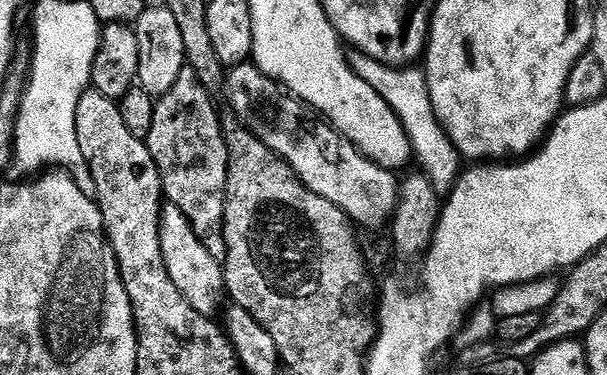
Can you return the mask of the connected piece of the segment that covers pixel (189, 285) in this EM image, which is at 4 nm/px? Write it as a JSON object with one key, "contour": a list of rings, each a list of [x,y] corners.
{"contour":[[[168,204],[161,207],[161,231],[159,232],[159,244],[163,252],[163,260],[167,264],[169,279],[179,288],[183,300],[195,308],[204,318],[216,319],[217,309],[221,306],[221,301],[226,301],[227,291],[225,289],[225,272],[222,263],[207,252],[205,245],[195,236],[195,228],[179,212],[179,208]]]}

